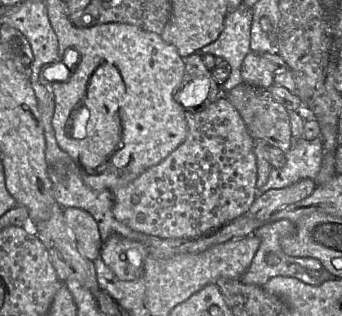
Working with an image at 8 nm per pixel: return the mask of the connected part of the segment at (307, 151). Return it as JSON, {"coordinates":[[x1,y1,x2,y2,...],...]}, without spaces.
{"coordinates":[[296,139,285,157,286,163,282,168,271,168,267,182,258,189,258,195,271,189,288,187,302,179,314,180,320,172,323,159,322,139]]}

